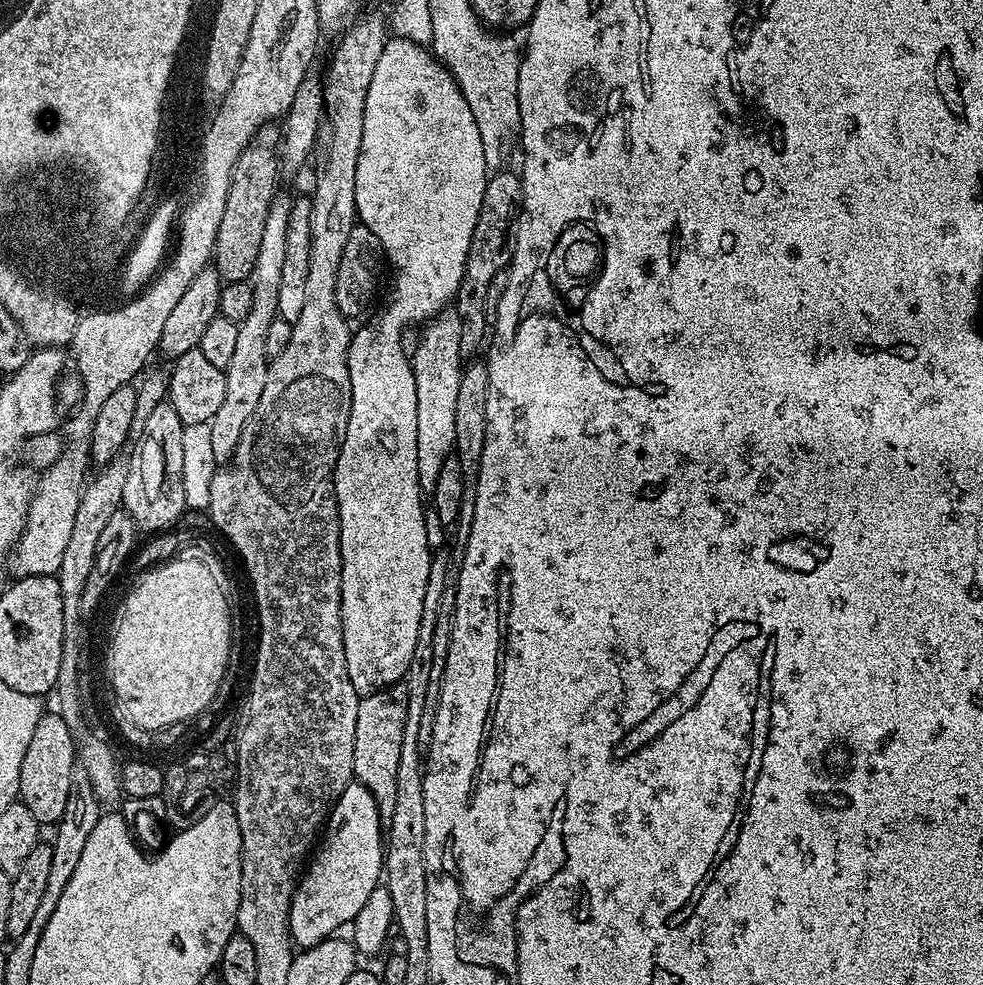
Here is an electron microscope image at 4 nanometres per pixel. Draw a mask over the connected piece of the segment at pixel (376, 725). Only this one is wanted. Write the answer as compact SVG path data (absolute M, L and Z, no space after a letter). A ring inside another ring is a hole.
M401 682L363 697L358 706L352 774L355 783L366 786L366 790L374 794L374 802L378 802L380 818L384 822L389 821L394 814L394 801L398 795L398 758L402 755L407 705L408 686L407 683Z

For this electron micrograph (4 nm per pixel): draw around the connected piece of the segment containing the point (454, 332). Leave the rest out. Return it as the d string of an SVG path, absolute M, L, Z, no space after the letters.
M445 310L439 316L433 316L423 325L424 333L416 344L416 349L411 349L412 373L414 386L418 394L418 478L421 489L431 494L438 482L438 474L442 471L442 464L456 451L454 414L458 411L458 382L462 382L462 321L455 310Z

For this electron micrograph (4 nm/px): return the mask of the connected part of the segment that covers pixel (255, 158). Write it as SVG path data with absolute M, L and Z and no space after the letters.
M275 123L263 124L242 150L238 162L234 162L230 194L226 194L226 211L222 213L222 226L218 226L214 253L214 267L220 273L221 281L248 280L252 275L262 246L266 214L270 214L270 206L278 196L276 183L282 180L281 139L281 129Z

